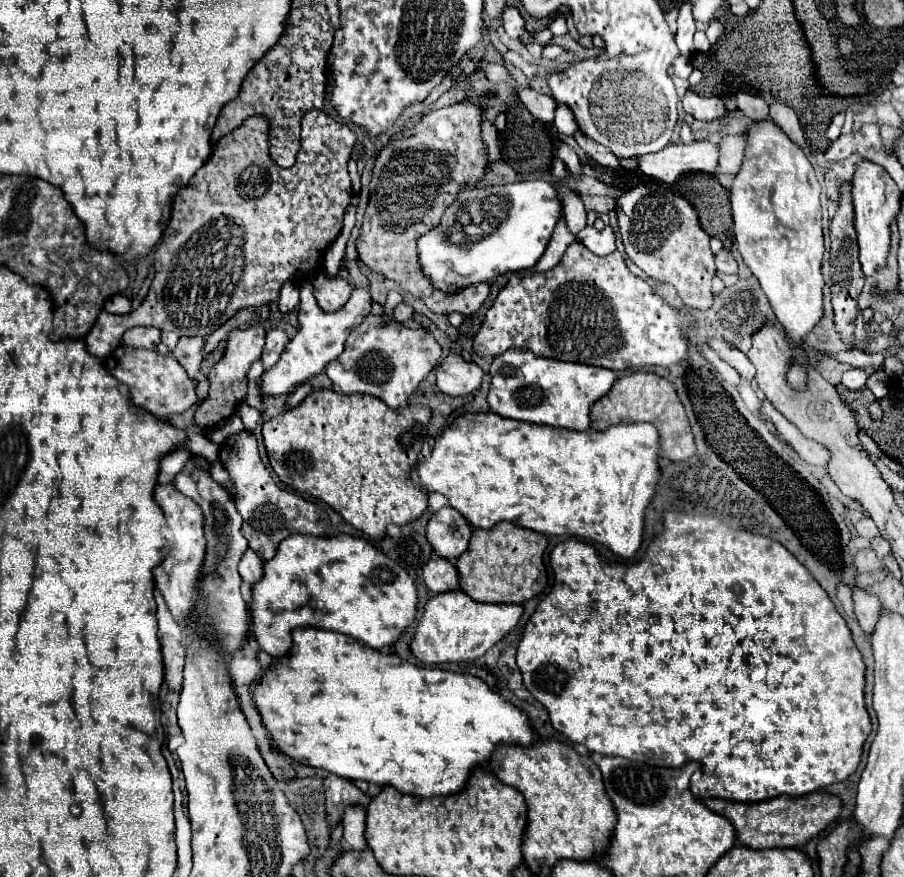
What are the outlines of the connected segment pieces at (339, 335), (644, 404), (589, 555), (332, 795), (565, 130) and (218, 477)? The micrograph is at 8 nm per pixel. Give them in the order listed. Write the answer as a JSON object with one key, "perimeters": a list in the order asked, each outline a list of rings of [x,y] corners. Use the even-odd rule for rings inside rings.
{"perimeters":[[[[310,282],[306,286],[300,286],[300,310],[298,310],[298,334],[286,344],[284,354],[276,362],[276,366],[262,374],[262,392],[264,394],[290,394],[296,386],[304,384],[310,376],[316,376],[324,370],[328,362],[332,362],[338,354],[344,350],[344,342],[348,334],[360,326],[360,322],[370,314],[372,308],[372,296],[368,286],[356,286],[346,306],[338,312],[324,312],[314,298],[314,288]]],[[[634,372],[622,376],[614,382],[612,390],[602,396],[590,410],[592,428],[604,430],[616,424],[630,424],[630,422],[650,422],[660,432],[660,456],[666,460],[688,460],[696,454],[696,442],[692,428],[688,426],[688,416],[684,414],[684,404],[680,402],[676,388],[670,380],[656,376],[652,372]]],[[[666,512],[664,514],[664,532],[648,546],[646,556],[640,562],[634,564],[624,564],[622,566],[622,574],[618,574],[618,562],[606,562],[602,556],[594,550],[590,544],[586,542],[576,542],[576,540],[568,540],[558,544],[552,554],[550,554],[550,564],[554,570],[554,586],[548,592],[548,596],[538,604],[536,612],[530,616],[520,646],[518,646],[518,654],[516,654],[516,664],[524,676],[524,686],[530,690],[530,694],[542,702],[550,714],[550,722],[552,726],[562,732],[564,736],[568,736],[572,742],[584,744],[590,752],[602,754],[602,756],[622,756],[622,758],[632,758],[632,760],[640,760],[640,762],[652,762],[656,766],[674,766],[680,768],[688,762],[700,762],[702,764],[702,772],[696,772],[695,780],[692,780],[692,794],[696,798],[722,798],[722,800],[730,800],[730,802],[762,802],[768,798],[776,798],[776,796],[804,796],[810,792],[816,792],[825,789],[834,782],[842,782],[846,780],[850,774],[856,772],[858,764],[860,764],[860,756],[862,756],[862,746],[866,742],[866,738],[872,732],[872,722],[870,716],[864,708],[864,660],[860,650],[856,648],[852,634],[846,626],[846,620],[838,614],[838,610],[834,608],[832,600],[828,598],[828,594],[822,590],[822,586],[810,576],[810,572],[776,540],[766,538],[766,536],[758,536],[758,534],[750,534],[750,532],[742,532],[742,530],[734,530],[728,524],[720,522],[716,516],[708,516],[708,514],[684,514],[684,512]]],[[[328,774],[324,778],[324,794],[326,794],[326,822],[330,830],[342,822],[344,810],[348,806],[362,806],[366,810],[372,800],[360,788],[356,788],[352,780],[340,778],[336,774]]],[[[556,106],[556,120],[554,126],[560,136],[574,136],[578,130],[578,124],[574,120],[574,114],[566,106]]],[[[219,461],[212,464],[210,473],[213,479],[220,485],[227,484],[231,481],[228,472],[224,468],[223,464]]]]}

